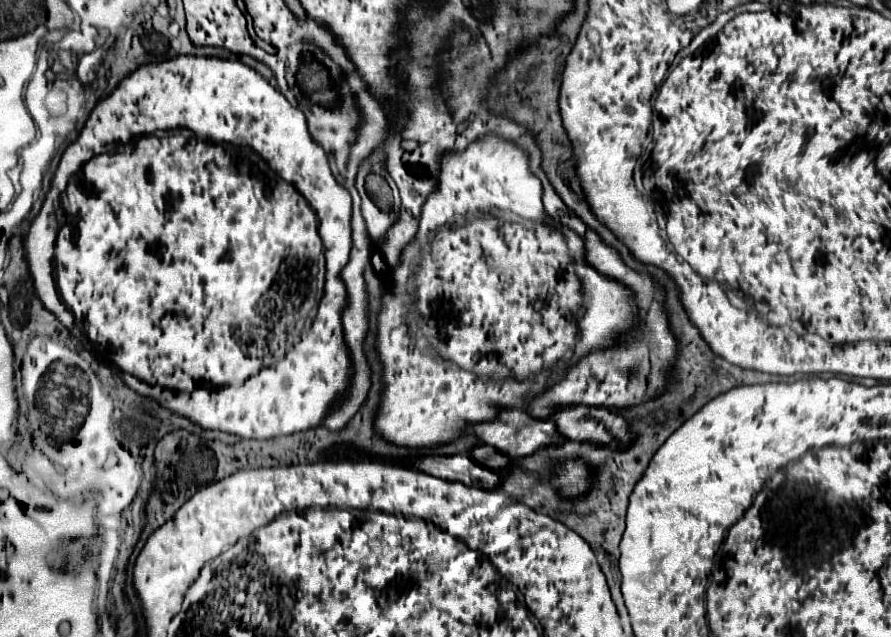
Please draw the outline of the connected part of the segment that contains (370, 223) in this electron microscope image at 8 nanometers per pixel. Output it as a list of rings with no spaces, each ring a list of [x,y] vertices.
[[[369,198],[369,200],[363,200],[363,218],[367,222],[367,230],[369,230],[369,236],[373,242],[381,242],[385,238],[385,232],[389,232],[389,228],[395,224],[395,216],[389,216],[387,212],[381,212],[375,202]]]

